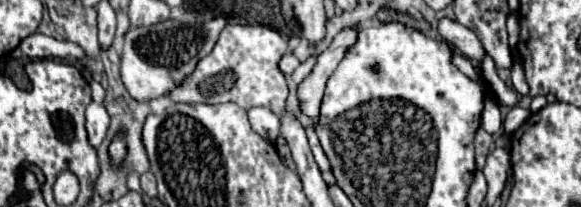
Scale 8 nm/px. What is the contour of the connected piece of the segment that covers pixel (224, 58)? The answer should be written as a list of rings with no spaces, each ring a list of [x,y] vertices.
[[[228,23],[220,39],[216,41],[212,53],[204,57],[196,71],[168,97],[180,103],[238,103],[242,109],[250,109],[256,105],[272,109],[280,115],[286,107],[288,87],[282,71],[278,69],[278,61],[286,53],[287,40],[272,27],[254,24]]]

